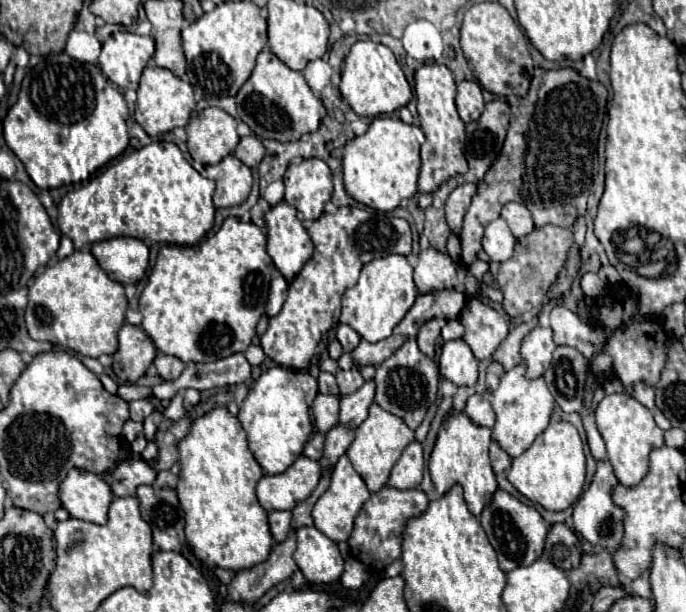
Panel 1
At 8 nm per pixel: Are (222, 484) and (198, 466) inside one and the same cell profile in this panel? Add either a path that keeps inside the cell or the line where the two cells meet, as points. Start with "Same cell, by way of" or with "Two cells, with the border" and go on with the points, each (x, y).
Same cell, by way of (202, 452), (197, 457)

